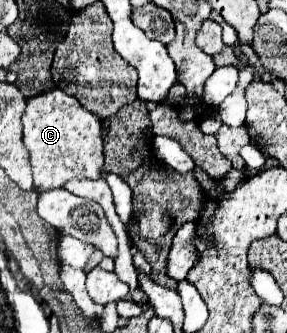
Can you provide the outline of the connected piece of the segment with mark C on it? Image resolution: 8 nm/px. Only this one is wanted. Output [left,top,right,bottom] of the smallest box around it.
[23,87,105,193]

